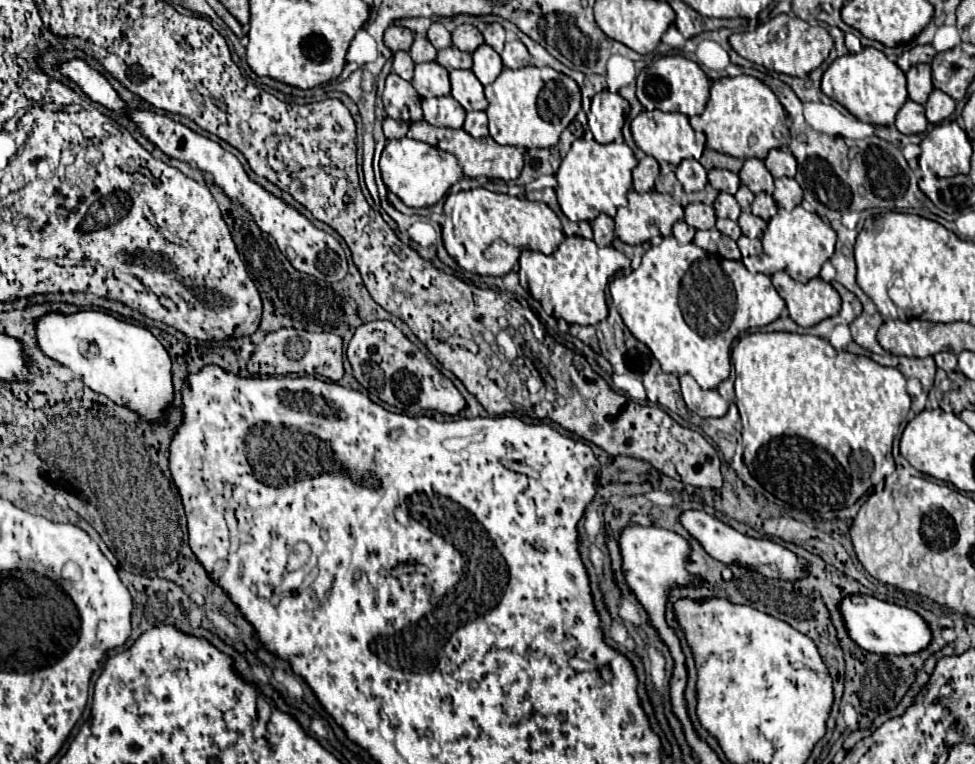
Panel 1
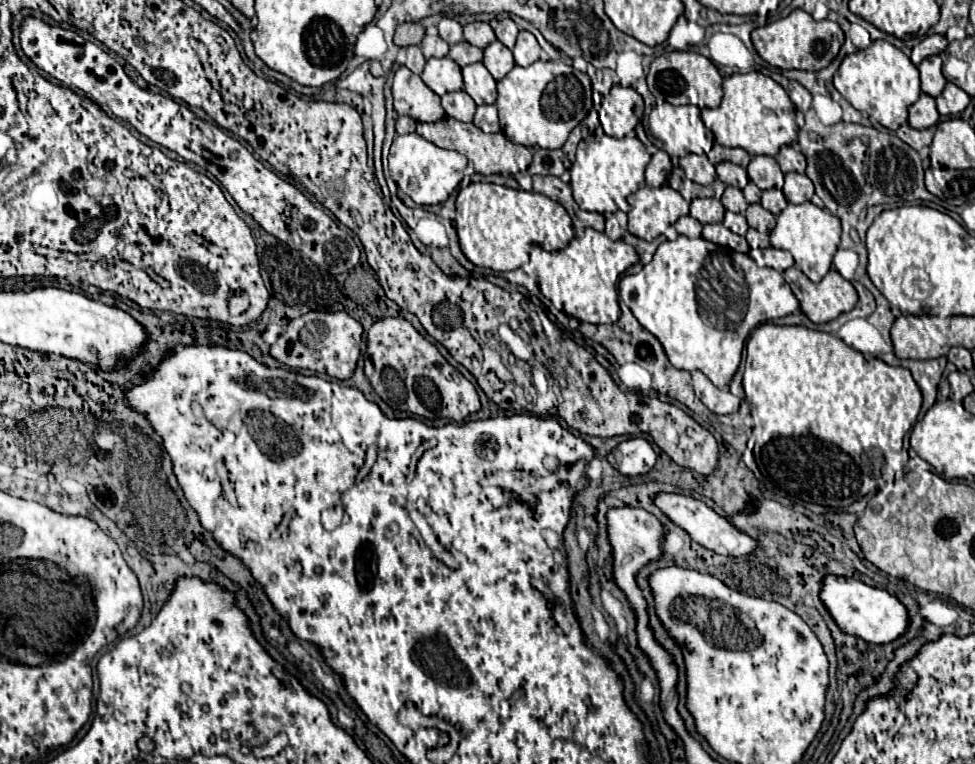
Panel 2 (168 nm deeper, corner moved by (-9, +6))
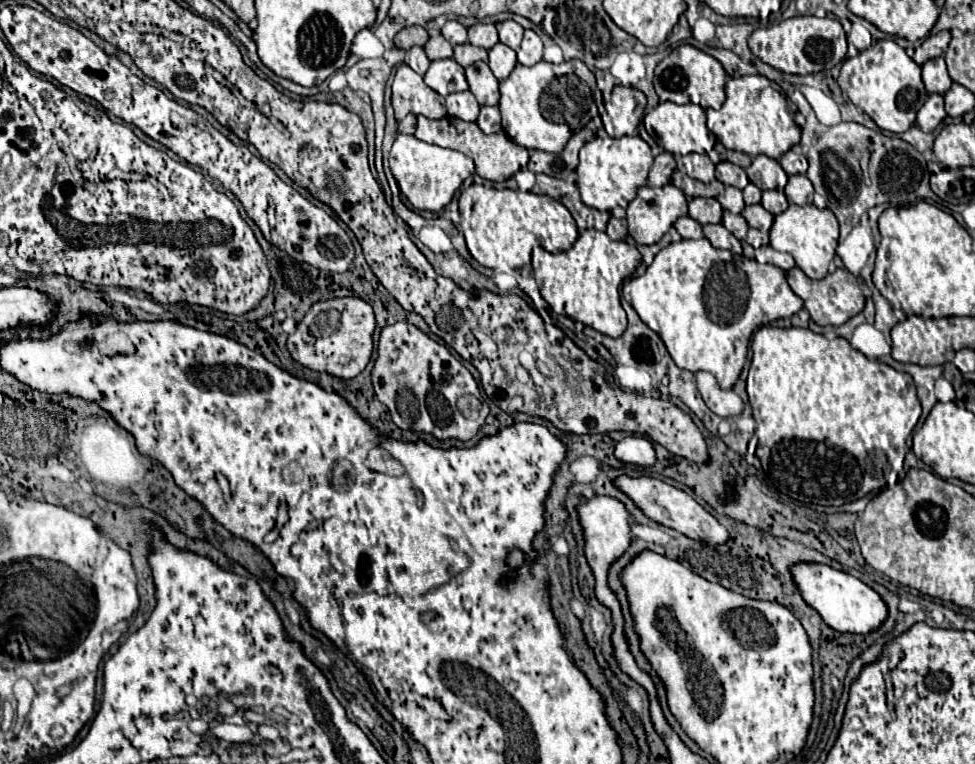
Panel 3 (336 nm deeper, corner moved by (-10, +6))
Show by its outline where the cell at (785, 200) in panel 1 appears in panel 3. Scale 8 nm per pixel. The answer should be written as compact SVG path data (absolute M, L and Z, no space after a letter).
M790 176L784 192L786 192L786 196L792 204L804 206L804 204L810 202L814 188L812 188L812 182L806 176Z

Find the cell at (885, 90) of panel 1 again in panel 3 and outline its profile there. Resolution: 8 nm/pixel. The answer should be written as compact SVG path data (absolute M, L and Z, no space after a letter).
M878 40L858 56L846 58L840 68L838 86L854 106L864 110L878 124L878 128L890 132L906 132L916 122L916 112L928 98L920 66L894 40Z

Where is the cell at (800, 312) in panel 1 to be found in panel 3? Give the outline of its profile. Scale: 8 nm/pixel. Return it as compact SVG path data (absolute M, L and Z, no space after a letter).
M792 268L786 272L786 278L788 278L788 284L794 290L794 294L798 294L804 300L804 308L810 312L810 318L818 326L826 326L826 324L842 326L852 316L856 316L858 312L864 310L866 298L860 290L860 278L852 276L852 272L848 272L846 268L836 268L822 280L812 280L800 268Z

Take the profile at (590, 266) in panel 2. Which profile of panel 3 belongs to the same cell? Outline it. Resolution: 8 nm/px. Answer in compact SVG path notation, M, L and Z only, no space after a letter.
M584 230L568 252L550 254L544 248L536 248L532 252L532 274L542 298L556 314L580 320L610 338L618 338L628 326L626 312L620 304L620 286L640 262L642 256L636 246L630 246L624 240L610 240L608 234L600 230Z

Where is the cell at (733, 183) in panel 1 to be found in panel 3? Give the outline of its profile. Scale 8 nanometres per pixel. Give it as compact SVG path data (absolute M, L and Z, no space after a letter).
M720 162L720 164L716 166L716 178L718 178L722 184L726 184L726 186L736 186L736 188L740 188L740 190L750 182L748 176L746 176L746 172L744 172L740 166L732 164L732 162Z

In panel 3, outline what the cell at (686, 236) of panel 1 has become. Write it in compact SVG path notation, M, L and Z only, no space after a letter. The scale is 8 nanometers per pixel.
M682 216L680 220L676 220L674 228L678 230L678 234L682 238L702 238L704 236L702 234L702 226L696 220L692 220L690 216Z

